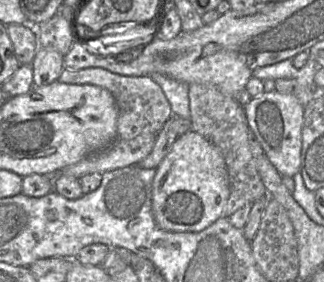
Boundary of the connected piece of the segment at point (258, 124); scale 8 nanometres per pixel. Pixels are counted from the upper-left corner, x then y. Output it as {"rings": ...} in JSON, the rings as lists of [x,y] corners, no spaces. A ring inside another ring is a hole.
{"rings":[[[277,90],[263,92],[244,106],[249,128],[262,146],[267,158],[281,176],[293,176],[301,172],[302,128],[304,107],[296,97]]]}

